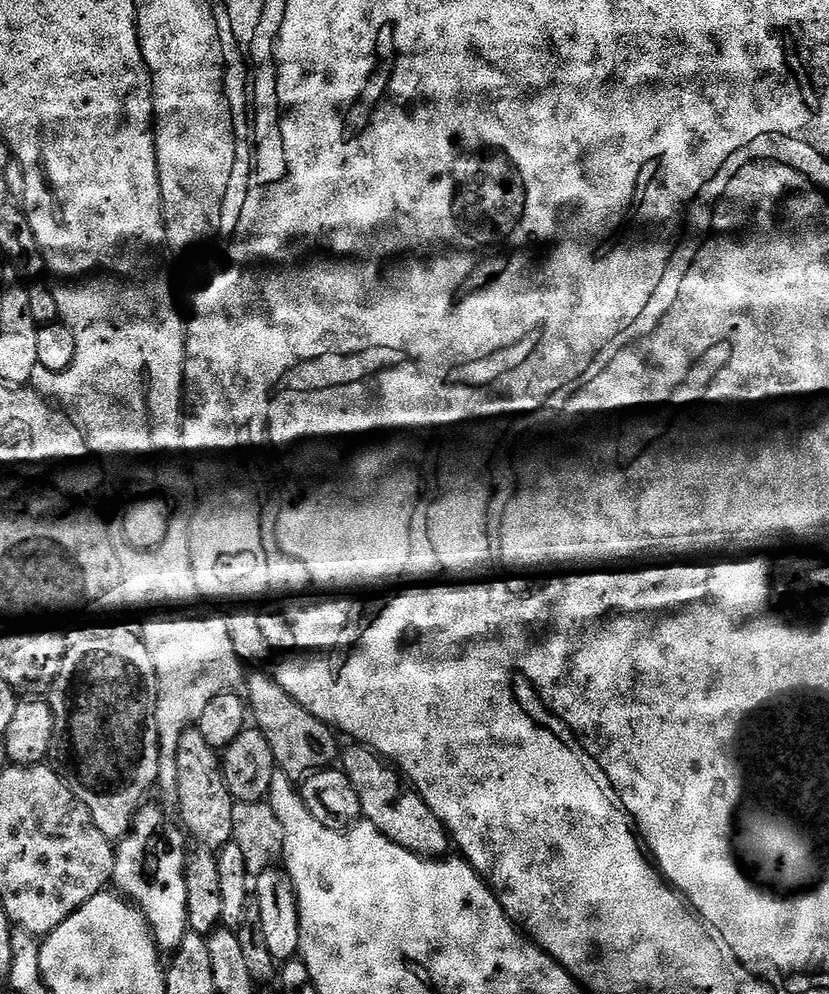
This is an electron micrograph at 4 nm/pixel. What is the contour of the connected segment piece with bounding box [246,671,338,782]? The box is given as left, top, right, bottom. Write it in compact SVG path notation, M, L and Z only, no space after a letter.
M263 671L256 672L248 680L248 698L246 704L250 709L250 720L255 728L270 742L270 750L274 750L276 767L283 775L293 782L302 782L308 776L313 776L316 772L323 772L331 769L331 764L338 760L338 748L336 752L337 733L325 724L314 719L304 708L298 706L288 695L285 694L271 675Z

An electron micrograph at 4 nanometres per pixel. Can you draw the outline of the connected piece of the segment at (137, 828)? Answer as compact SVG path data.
M151 806L140 809L139 815L136 816L136 823L132 825L132 831L115 845L116 861L114 862L111 883L123 899L139 908L152 930L153 941L161 953L168 954L169 952L172 954L182 946L184 935L189 931L186 874L184 873L184 867L188 864L188 856L180 849L179 842L170 833L164 832L160 836L160 831L163 828L164 812L162 809L151 808Z

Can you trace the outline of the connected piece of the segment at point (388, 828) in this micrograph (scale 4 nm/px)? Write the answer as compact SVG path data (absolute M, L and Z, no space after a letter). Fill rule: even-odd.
M348 746L352 748L343 749L342 752L342 764L344 760L344 776L343 779L347 783L351 784L354 794L358 794L358 802L362 802L362 817L367 823L374 825L380 833L386 837L390 842L394 842L407 852L413 852L416 856L422 856L425 858L444 858L449 855L448 848L450 849L450 833L440 819L434 814L434 810L430 810L430 806L426 806L426 802L423 798L416 793L416 789L412 787L411 784L407 783L403 776L400 775L399 771L391 763L385 762L381 757L373 754L369 749L363 746Z

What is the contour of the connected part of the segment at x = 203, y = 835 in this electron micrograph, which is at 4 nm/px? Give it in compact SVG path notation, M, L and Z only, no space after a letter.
M199 730L185 731L176 755L175 803L180 803L180 820L199 847L219 853L227 844L233 843L234 801L226 786L224 769L217 749L206 746Z

